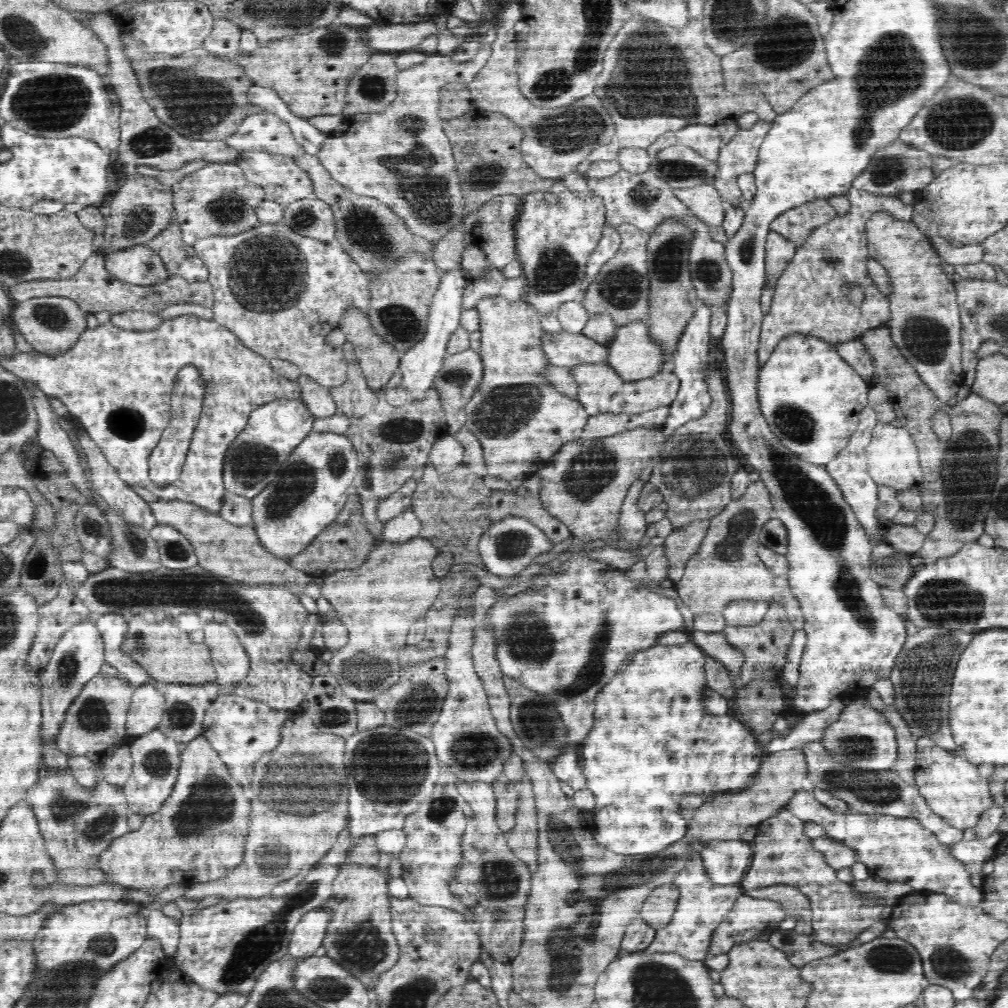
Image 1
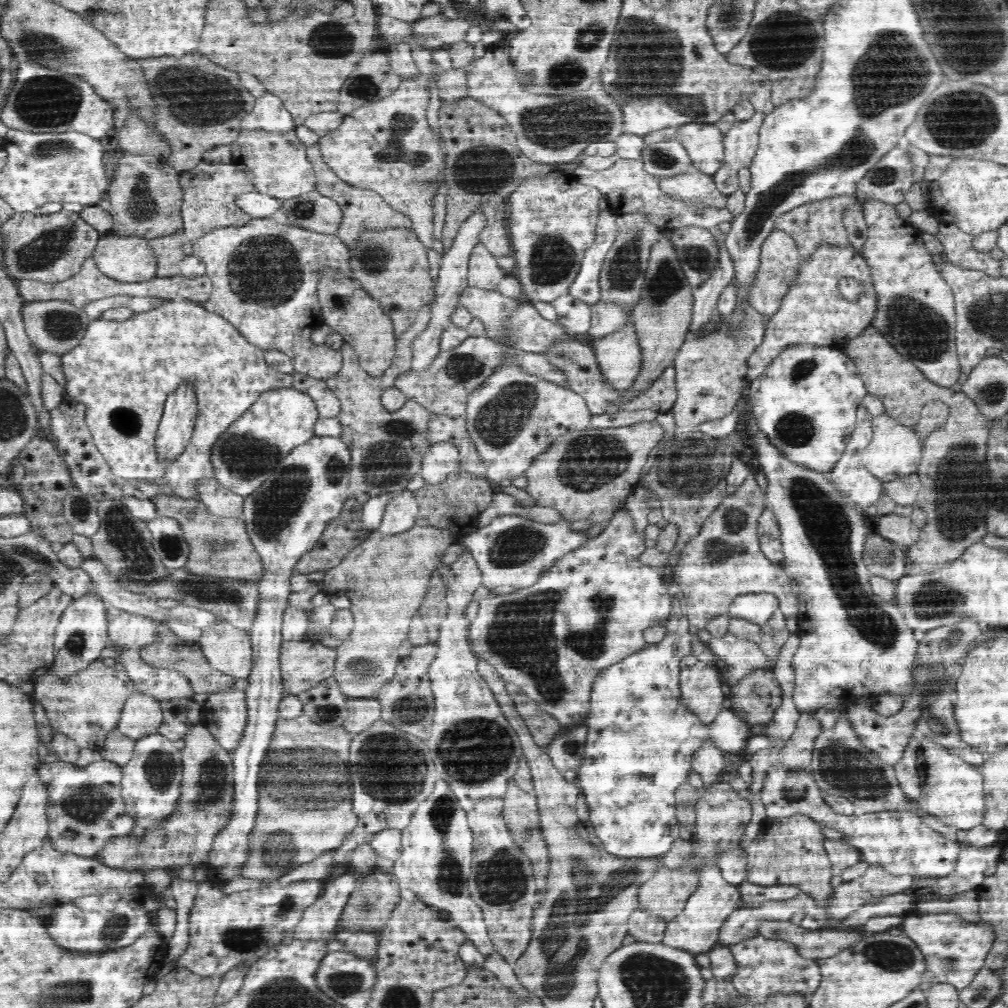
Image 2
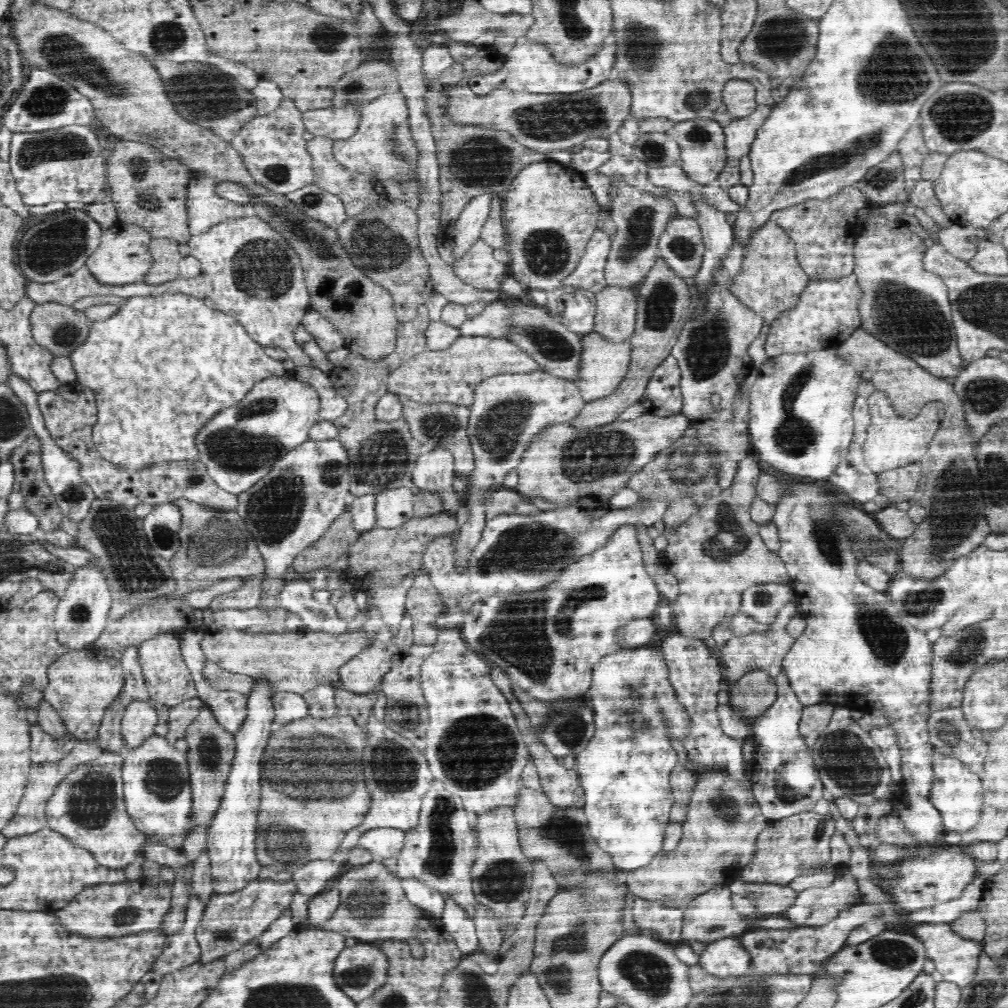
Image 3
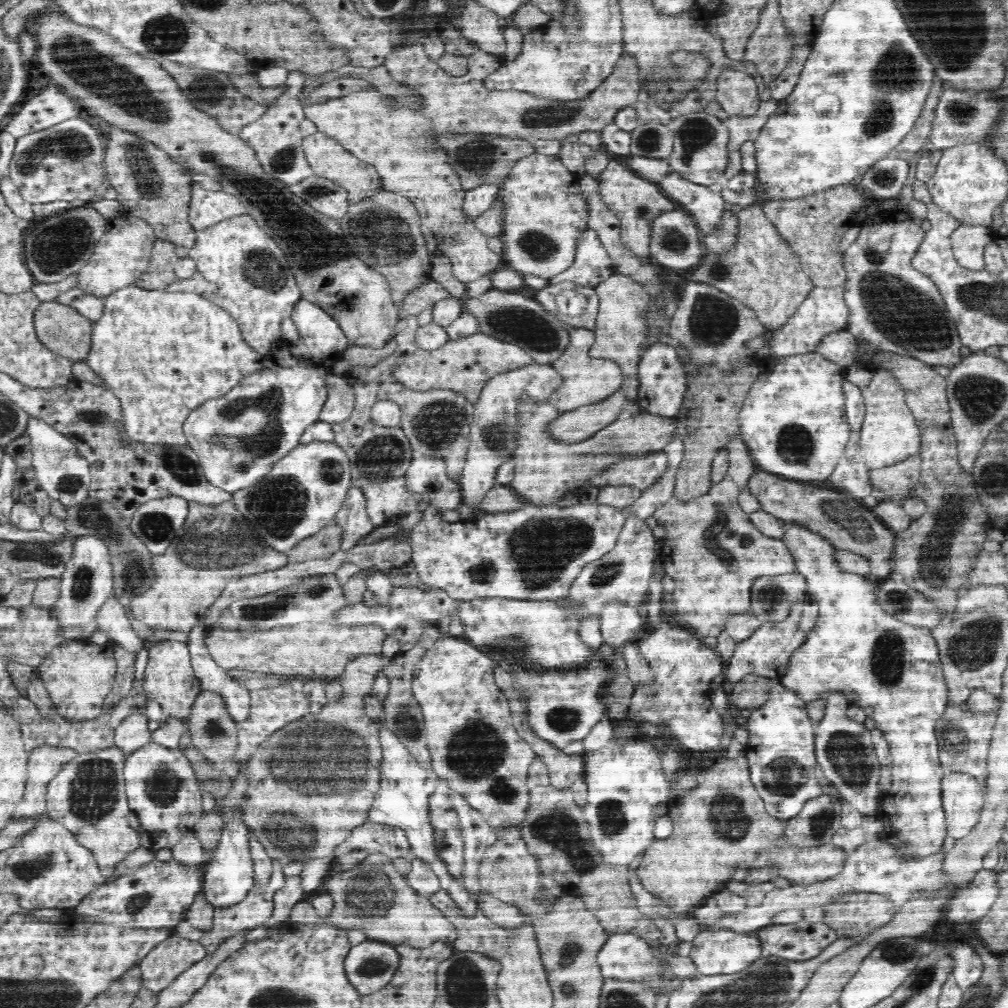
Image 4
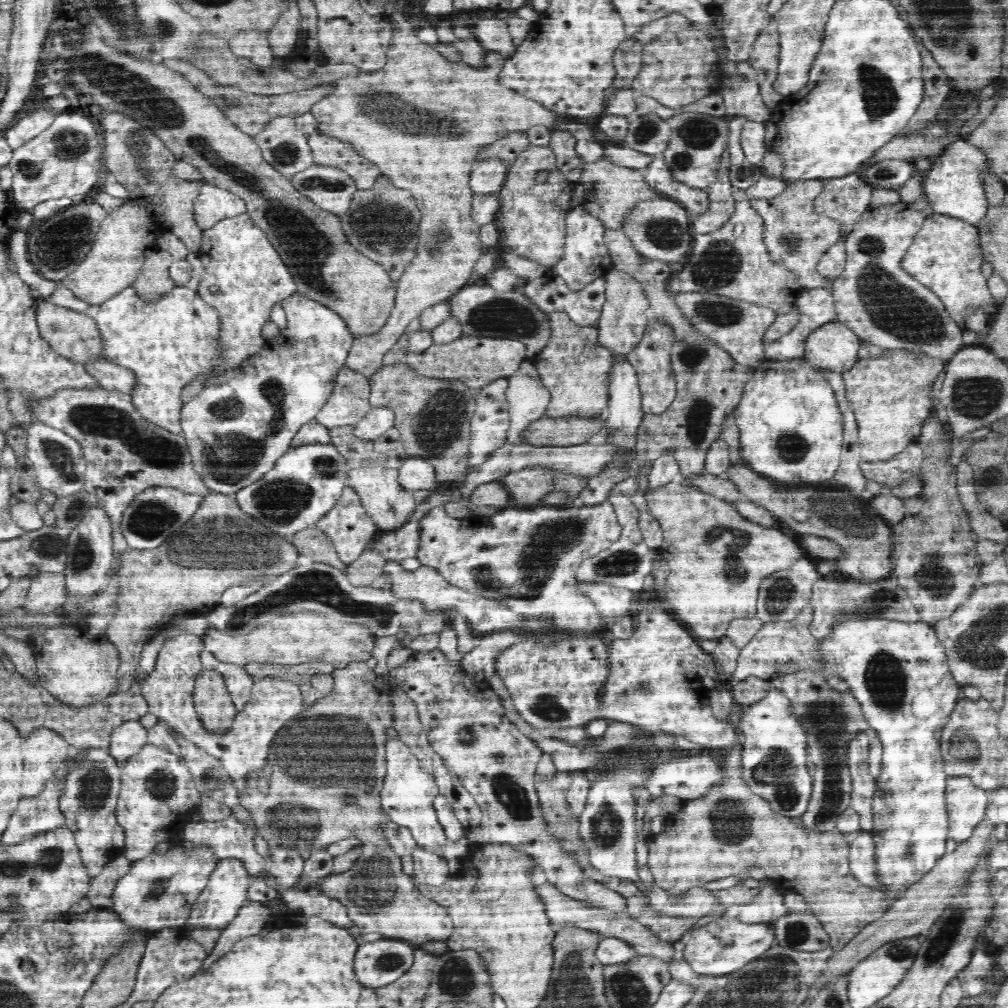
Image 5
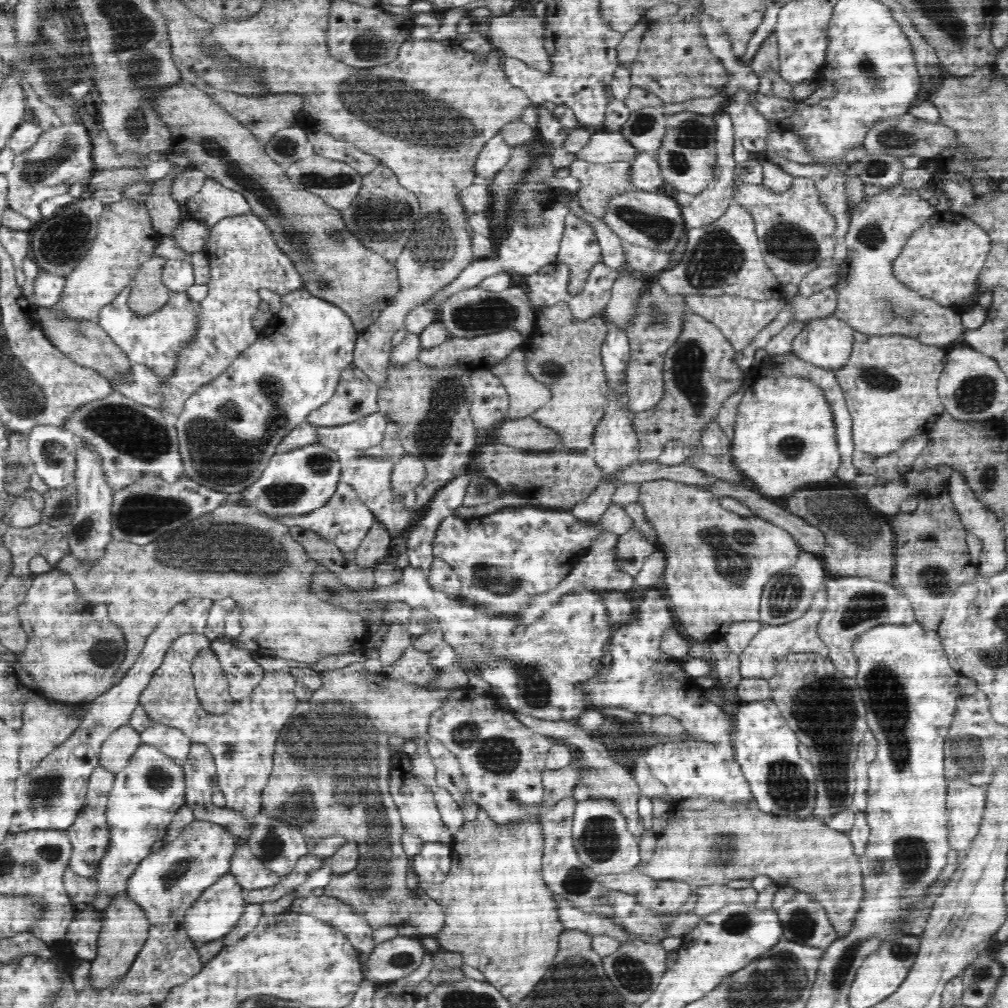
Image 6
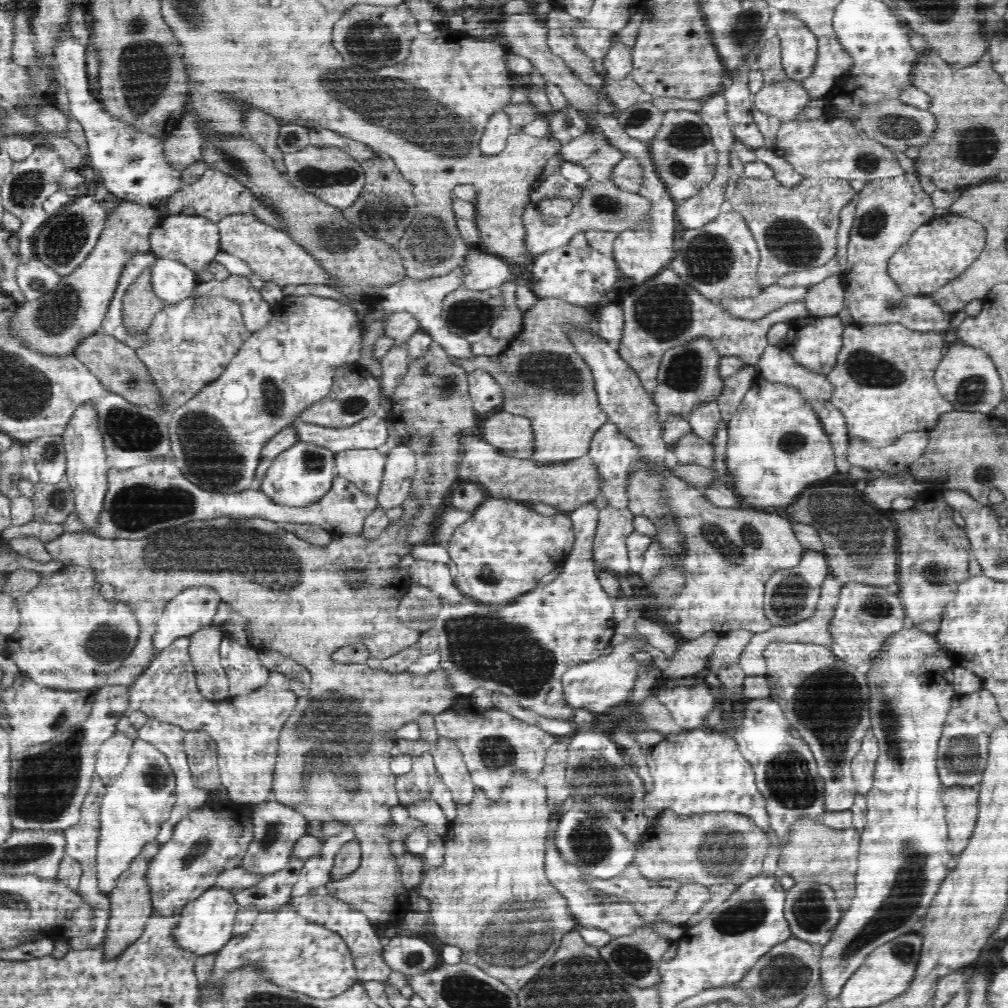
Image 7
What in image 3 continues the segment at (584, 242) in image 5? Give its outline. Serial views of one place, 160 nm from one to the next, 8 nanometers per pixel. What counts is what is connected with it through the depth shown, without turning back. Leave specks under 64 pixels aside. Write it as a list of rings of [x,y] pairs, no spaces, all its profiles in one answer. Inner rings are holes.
[[[597,228],[586,246],[584,256],[570,276],[562,280],[562,285],[588,290],[596,295],[606,288],[605,266],[611,251],[610,235]]]

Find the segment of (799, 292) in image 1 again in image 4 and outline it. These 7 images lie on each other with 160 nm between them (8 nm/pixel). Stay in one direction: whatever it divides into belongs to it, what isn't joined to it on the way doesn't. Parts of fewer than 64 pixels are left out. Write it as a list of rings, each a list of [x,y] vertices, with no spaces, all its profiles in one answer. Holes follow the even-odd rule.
[[[844,285],[832,288],[814,287],[808,297],[802,302],[797,312],[774,332],[769,340],[772,357],[785,358],[794,355],[806,355],[816,351],[820,340],[828,334],[847,331],[849,309],[844,298]]]

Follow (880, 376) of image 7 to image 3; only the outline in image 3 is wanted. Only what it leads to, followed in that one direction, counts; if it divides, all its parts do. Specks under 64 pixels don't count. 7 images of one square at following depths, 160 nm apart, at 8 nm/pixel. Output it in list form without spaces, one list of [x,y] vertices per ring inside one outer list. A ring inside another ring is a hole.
[[[876,392],[868,398],[872,424],[868,428],[866,442],[862,446],[863,457],[870,470],[882,472],[907,464],[918,462],[927,453],[929,442],[939,430],[940,422],[945,417],[945,408],[940,401],[927,402],[913,418],[900,416],[890,404],[885,392]]]

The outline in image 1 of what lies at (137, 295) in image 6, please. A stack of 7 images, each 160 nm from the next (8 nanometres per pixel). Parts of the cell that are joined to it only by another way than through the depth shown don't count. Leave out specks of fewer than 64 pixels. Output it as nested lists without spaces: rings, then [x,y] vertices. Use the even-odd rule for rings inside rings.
[[[175,220],[146,244],[156,251],[171,275],[177,274],[180,263],[188,258],[180,225]]]

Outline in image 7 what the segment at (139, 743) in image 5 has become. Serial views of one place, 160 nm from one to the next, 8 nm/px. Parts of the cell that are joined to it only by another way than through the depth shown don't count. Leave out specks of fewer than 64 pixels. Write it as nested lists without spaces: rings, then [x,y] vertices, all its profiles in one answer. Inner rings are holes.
[[[118,731],[101,744],[95,756],[95,772],[106,786],[126,768],[133,742],[134,739]]]

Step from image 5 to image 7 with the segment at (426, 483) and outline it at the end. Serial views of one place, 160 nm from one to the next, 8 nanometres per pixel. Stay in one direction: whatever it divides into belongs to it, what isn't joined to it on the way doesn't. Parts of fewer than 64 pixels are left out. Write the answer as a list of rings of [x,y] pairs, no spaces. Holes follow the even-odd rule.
[[[404,443],[385,452],[386,466],[384,466],[380,492],[378,492],[376,497],[379,506],[384,510],[389,510],[396,506],[401,506],[409,498],[412,476],[416,472],[416,457],[414,450]]]

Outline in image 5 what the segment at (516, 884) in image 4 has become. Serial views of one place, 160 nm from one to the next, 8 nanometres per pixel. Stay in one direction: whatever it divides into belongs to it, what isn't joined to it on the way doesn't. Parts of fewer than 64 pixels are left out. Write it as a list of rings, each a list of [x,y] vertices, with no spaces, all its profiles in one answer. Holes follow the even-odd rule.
[[[534,866],[534,868],[532,868],[530,880],[534,882],[534,888],[536,888],[538,896],[540,896],[542,902],[546,904],[546,916],[548,916],[548,920],[550,920],[552,924],[560,924],[560,926],[570,924],[570,926],[586,928],[586,930],[596,930],[596,932],[600,932],[602,936],[616,936],[616,938],[626,940],[628,944],[632,944],[638,954],[642,954],[642,956],[653,956],[654,958],[658,956],[660,960],[667,963],[676,958],[676,950],[674,950],[672,944],[668,944],[668,941],[658,940],[656,934],[652,934],[646,926],[638,924],[638,922],[632,920],[630,916],[626,916],[626,914],[612,914],[612,912],[608,912],[608,910],[604,910],[604,908],[594,908],[594,906],[588,906],[588,904],[584,906],[582,902],[578,902],[578,900],[572,902],[570,896],[560,894],[560,890],[556,890],[554,886],[550,886],[550,882],[546,880],[544,870],[542,870],[540,866]]]

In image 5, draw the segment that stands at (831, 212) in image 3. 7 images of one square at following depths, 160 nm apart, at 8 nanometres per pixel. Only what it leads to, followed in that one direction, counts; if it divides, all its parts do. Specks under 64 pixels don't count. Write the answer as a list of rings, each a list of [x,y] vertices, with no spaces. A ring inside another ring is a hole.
[[[800,180],[800,182],[790,183],[782,194],[774,198],[748,200],[763,218],[762,236],[770,257],[776,263],[782,263],[786,269],[794,271],[794,275],[798,277],[798,283],[805,289],[828,289],[831,286],[824,276],[818,273],[816,266],[822,255],[841,239],[840,223],[827,216],[820,216],[815,211],[815,200],[822,191],[824,191],[824,185],[821,180]]]

